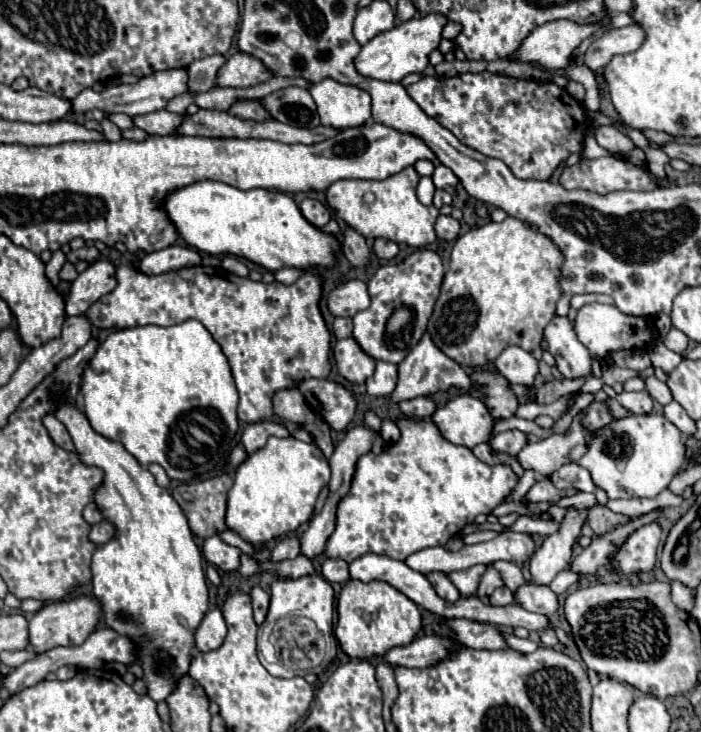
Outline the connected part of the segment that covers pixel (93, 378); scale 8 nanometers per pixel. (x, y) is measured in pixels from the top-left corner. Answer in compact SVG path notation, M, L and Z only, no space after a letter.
M186 320L182 324L176 324L176 326L168 326L168 328L162 328L162 326L154 326L154 324L148 324L148 326L136 326L136 328L124 328L124 330L116 330L112 332L102 344L100 348L96 350L94 358L88 362L86 370L84 370L84 376L82 376L82 410L86 414L86 418L90 420L92 428L102 434L104 438L108 440L116 440L120 444L124 444L124 448L140 462L140 466L148 466L152 462L160 464L166 474L172 478L172 480L178 480L178 482L190 482L194 478L200 478L204 476L206 472L210 472L220 460L222 456L230 450L232 446L232 440L238 432L238 418L236 418L236 406L238 406L238 392L236 392L236 386L234 386L234 378L232 378L232 372L230 372L230 366L228 366L228 360L222 352L222 348L218 346L218 342L212 338L212 334L204 328L202 322L198 320Z

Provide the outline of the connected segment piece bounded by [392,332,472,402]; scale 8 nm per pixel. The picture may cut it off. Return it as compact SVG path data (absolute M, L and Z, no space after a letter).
M424 332L424 336L420 338L420 342L408 352L408 356L398 364L398 386L392 392L392 400L394 402L402 402L406 398L416 398L416 396L432 396L440 390L448 390L450 386L460 388L462 392L466 392L470 388L470 378L468 374L462 370L460 364L452 362L452 358L448 358L434 342L430 332Z

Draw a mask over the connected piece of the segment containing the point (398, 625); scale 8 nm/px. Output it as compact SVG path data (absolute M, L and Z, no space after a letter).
M360 580L346 582L346 586L340 592L336 610L338 610L338 624L334 628L336 640L340 642L342 652L356 660L384 656L390 648L410 644L420 632L418 606L408 596L380 580L368 584Z

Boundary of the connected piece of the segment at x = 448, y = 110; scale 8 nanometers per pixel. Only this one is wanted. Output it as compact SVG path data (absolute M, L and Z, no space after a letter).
M466 72L452 78L424 76L420 82L410 84L406 92L430 118L446 126L464 146L474 150L496 150L496 158L506 162L516 178L522 180L548 180L560 160L584 148L584 108L566 96L564 88L558 88L552 82L542 84L492 72Z

